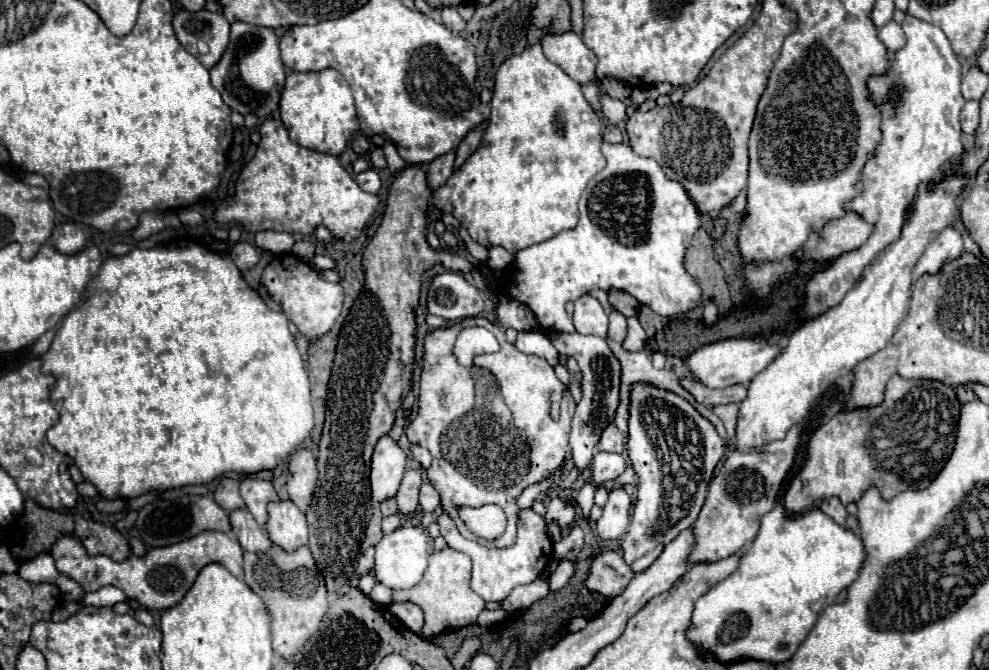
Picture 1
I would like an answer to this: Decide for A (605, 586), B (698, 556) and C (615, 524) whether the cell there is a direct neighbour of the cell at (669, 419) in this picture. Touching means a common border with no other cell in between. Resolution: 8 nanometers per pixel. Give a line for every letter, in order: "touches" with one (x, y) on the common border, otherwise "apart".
A: touches (625, 562)
B: touches (704, 501)
C: touches (629, 520)

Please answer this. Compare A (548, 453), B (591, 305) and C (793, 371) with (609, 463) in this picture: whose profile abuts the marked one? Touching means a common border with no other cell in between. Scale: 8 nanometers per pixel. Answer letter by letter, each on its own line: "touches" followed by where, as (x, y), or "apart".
A: apart
B: apart
C: apart

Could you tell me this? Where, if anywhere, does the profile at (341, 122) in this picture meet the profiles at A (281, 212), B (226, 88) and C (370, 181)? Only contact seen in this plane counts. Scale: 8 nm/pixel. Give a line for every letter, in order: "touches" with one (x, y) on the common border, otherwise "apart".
A: touches (299, 143)
B: touches (281, 92)
C: apart

